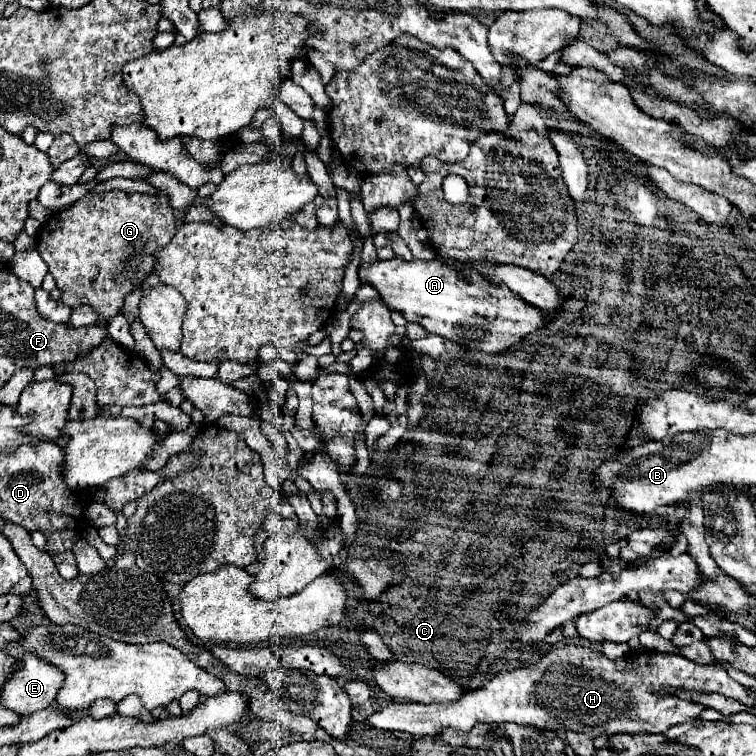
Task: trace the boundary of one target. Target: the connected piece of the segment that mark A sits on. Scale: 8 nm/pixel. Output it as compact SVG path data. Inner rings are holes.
M392 259L362 263L360 279L362 283L370 283L392 311L404 313L408 321L420 323L428 333L456 343L468 343L472 351L502 353L544 323L540 309L524 303L504 285L492 285L474 271L464 279L452 265L440 261Z

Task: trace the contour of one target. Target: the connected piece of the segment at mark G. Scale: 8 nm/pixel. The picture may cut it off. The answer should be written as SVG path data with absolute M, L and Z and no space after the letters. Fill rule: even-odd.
M118 189L90 191L42 225L38 253L48 263L66 305L92 305L98 315L112 319L120 313L126 295L154 271L154 251L166 245L174 231L174 211L164 193L150 197Z

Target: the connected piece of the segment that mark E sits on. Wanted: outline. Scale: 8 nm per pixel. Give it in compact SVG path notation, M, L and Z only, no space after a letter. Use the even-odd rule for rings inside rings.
M30 651L24 653L22 661L24 669L2 689L2 705L26 717L56 703L56 693L64 683L64 671Z

